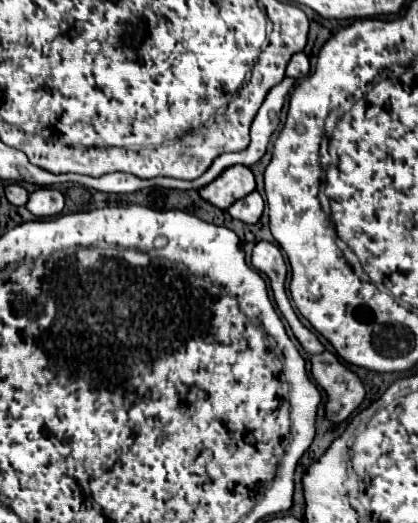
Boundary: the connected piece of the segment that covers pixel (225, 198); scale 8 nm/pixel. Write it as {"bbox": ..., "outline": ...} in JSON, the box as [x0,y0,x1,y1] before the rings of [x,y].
{"bbox":[199,166,255,210],"outline":[[[233,166],[211,184],[199,188],[199,196],[221,210],[227,210],[235,200],[251,194],[253,190],[255,190],[253,172],[245,166]]]}

